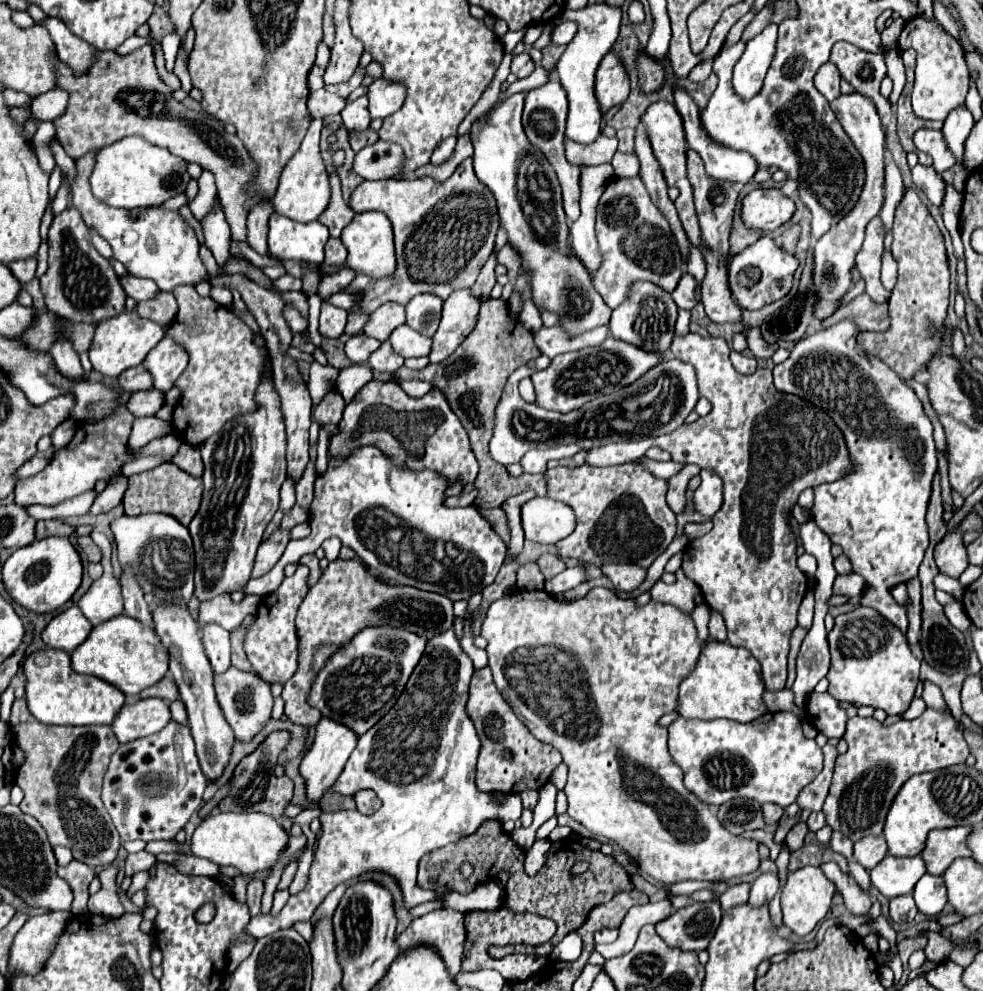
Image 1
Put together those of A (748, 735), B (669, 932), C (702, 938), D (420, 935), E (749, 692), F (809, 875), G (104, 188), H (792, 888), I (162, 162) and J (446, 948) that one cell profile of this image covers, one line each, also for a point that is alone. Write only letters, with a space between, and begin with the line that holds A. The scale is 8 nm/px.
A
B C
D J
E
F H
G I

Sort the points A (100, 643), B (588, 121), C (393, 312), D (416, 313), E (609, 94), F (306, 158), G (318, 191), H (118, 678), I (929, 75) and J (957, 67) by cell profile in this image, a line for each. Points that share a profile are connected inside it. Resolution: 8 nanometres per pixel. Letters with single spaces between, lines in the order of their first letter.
A H
B
C
D
E
F G
I J

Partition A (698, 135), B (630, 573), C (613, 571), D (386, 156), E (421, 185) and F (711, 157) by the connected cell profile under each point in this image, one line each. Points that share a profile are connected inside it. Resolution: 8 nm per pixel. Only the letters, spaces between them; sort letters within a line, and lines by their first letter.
A F
B C
D
E

